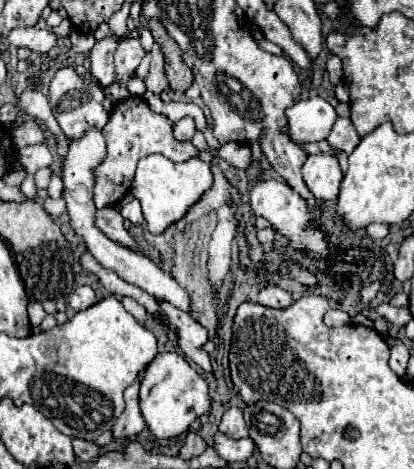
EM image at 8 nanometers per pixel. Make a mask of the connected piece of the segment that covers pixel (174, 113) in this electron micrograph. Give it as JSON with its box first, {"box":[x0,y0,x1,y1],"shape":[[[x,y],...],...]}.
{"box":[143,92,207,130],"shape":[[[147,92],[143,98],[149,102],[149,106],[155,112],[165,114],[171,122],[179,122],[183,116],[191,116],[195,120],[195,124],[197,124],[197,130],[205,130],[205,126],[207,126],[207,120],[203,116],[203,110],[197,104],[193,104],[193,102],[167,102],[167,104],[163,104],[151,92]]]}

